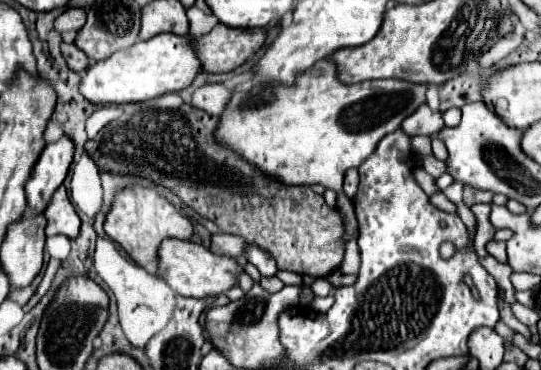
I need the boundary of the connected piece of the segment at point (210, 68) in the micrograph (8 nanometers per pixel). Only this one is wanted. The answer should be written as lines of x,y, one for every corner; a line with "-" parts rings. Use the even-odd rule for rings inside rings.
217,23
211,33
193,37
195,51
207,73
229,73
253,57
265,43
267,29
231,29

